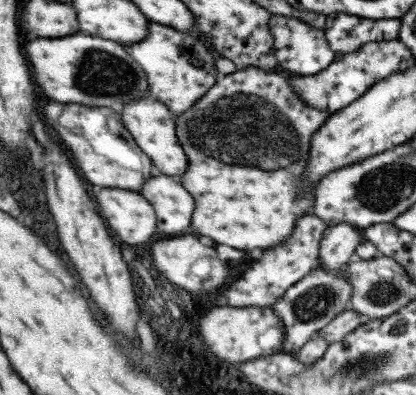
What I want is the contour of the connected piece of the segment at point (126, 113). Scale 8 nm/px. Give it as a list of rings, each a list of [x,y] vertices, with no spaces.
[[[143,97],[141,100],[123,104],[118,114],[124,128],[130,133],[137,147],[150,159],[155,174],[183,175],[187,159],[185,159],[185,153],[181,151],[181,145],[175,135],[175,115],[163,103]]]

